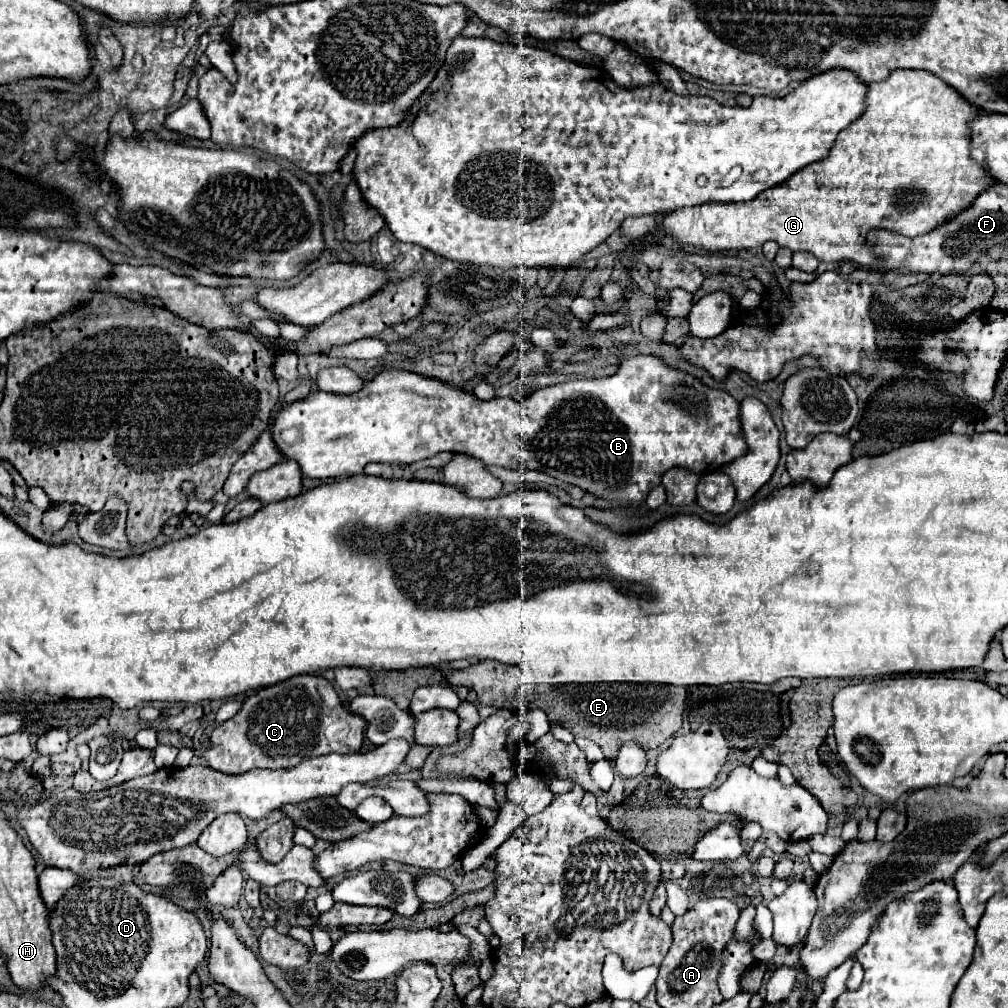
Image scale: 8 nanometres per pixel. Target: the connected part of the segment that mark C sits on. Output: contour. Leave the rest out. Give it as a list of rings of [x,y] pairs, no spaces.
[[[294,676],[288,678],[276,686],[262,688],[248,696],[240,708],[240,712],[220,724],[212,736],[210,736],[210,750],[204,752],[204,758],[210,768],[222,772],[222,774],[244,774],[254,768],[294,768],[296,762],[322,756],[328,752],[338,754],[350,754],[358,752],[364,742],[366,732],[366,720],[358,714],[348,712],[342,704],[338,694],[334,692],[332,684],[320,676]]]

